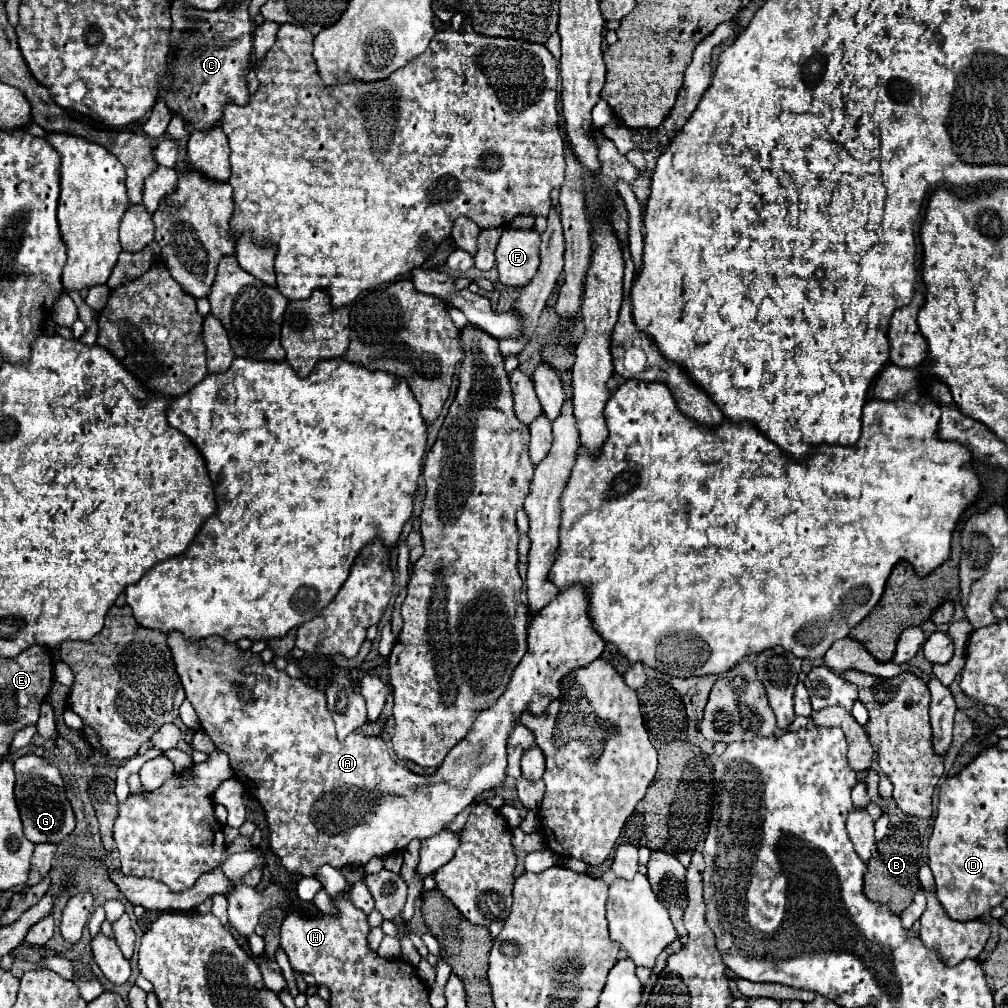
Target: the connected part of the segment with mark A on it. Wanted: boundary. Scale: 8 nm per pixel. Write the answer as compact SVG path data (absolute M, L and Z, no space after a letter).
M582 589L560 591L544 613L536 613L528 627L528 651L516 667L506 691L474 721L468 735L452 747L444 763L434 775L422 777L398 763L382 737L364 737L360 733L348 735L346 741L336 739L332 717L328 717L326 695L304 685L300 679L288 677L272 663L264 663L260 655L242 651L238 645L222 637L206 637L198 643L186 639L182 633L168 633L168 647L176 665L176 673L192 703L202 729L214 741L216 749L228 753L234 775L254 793L266 811L270 827L270 849L280 857L288 871L300 871L312 877L324 863L332 867L366 865L372 857L386 857L406 849L412 839L428 839L448 829L454 817L464 811L478 795L490 793L506 781L506 743L510 731L522 723L524 711L530 709L534 717L560 697L562 679L576 669L590 665L602 655L604 641L588 621L588 603Z

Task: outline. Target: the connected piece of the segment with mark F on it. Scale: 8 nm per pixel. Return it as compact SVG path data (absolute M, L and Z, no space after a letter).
M506 229L496 247L498 279L506 287L524 287L538 271L540 235L536 231Z

